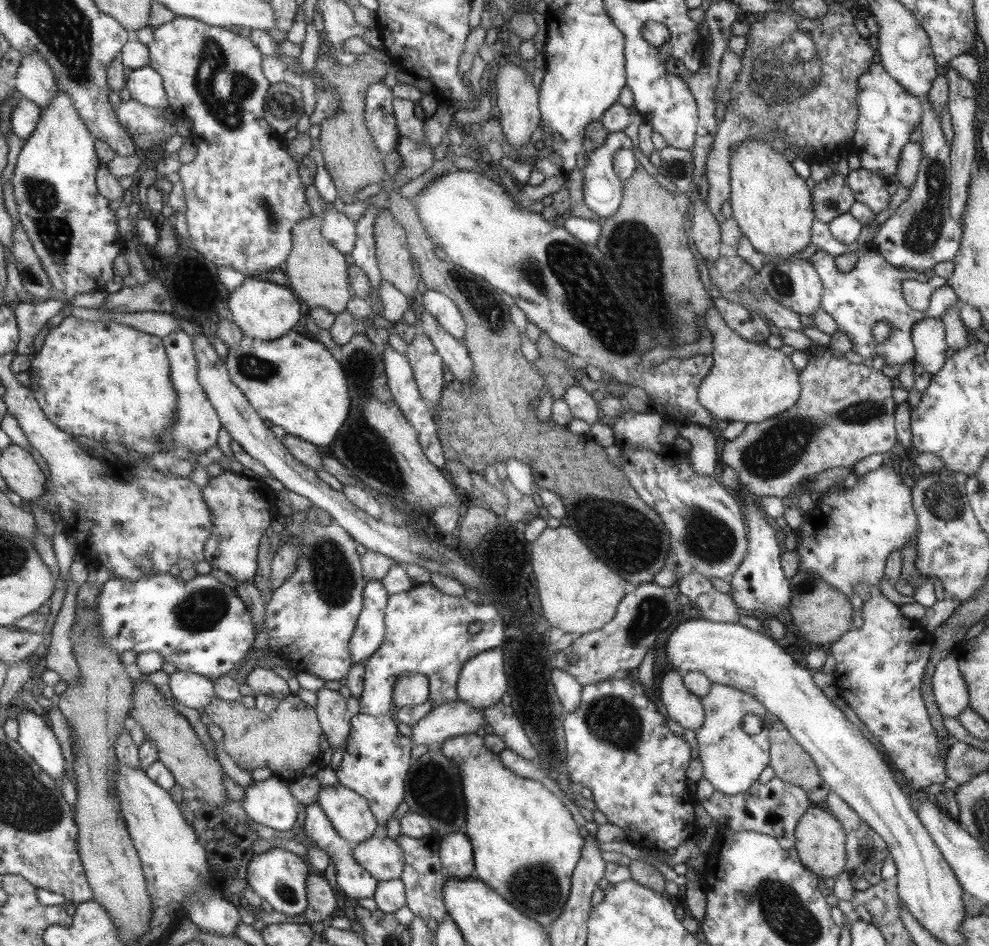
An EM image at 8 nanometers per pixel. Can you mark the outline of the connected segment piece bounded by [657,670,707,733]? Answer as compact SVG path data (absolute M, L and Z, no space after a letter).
M671 670L663 674L657 690L660 691L660 700L666 706L670 719L695 733L703 728L707 718L702 698L687 689L680 671Z

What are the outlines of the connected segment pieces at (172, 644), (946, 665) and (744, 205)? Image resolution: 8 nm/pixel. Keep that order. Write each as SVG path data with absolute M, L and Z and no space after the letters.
M170 573L158 575L146 574L142 580L128 580L122 578L110 578L110 580L102 586L103 592L99 597L99 614L102 620L99 620L99 626L97 626L98 637L103 637L107 641L107 646L113 649L115 652L124 653L132 651L138 654L144 652L158 652L162 654L164 663L174 664L178 671L192 671L200 676L212 679L213 681L221 676L227 675L250 651L255 645L255 626L251 618L250 608L246 606L243 600L236 594L234 589L230 589L224 584L220 583L218 579L213 578L210 574L199 575L190 580L184 582L180 576L175 578Z
M955 652L935 666L932 690L939 712L944 717L958 719L968 706L968 688L958 670Z
M744 141L732 153L731 207L743 235L765 256L790 256L811 242L812 192L784 155L769 144Z

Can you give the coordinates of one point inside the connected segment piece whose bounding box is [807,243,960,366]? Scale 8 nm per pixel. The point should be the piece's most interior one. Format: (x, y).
(871, 292)

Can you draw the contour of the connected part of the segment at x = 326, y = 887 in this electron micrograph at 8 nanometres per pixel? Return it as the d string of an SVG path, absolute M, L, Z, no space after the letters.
M308 874L308 908L302 913L308 925L322 927L338 912L336 893L332 891L327 879L320 875Z

